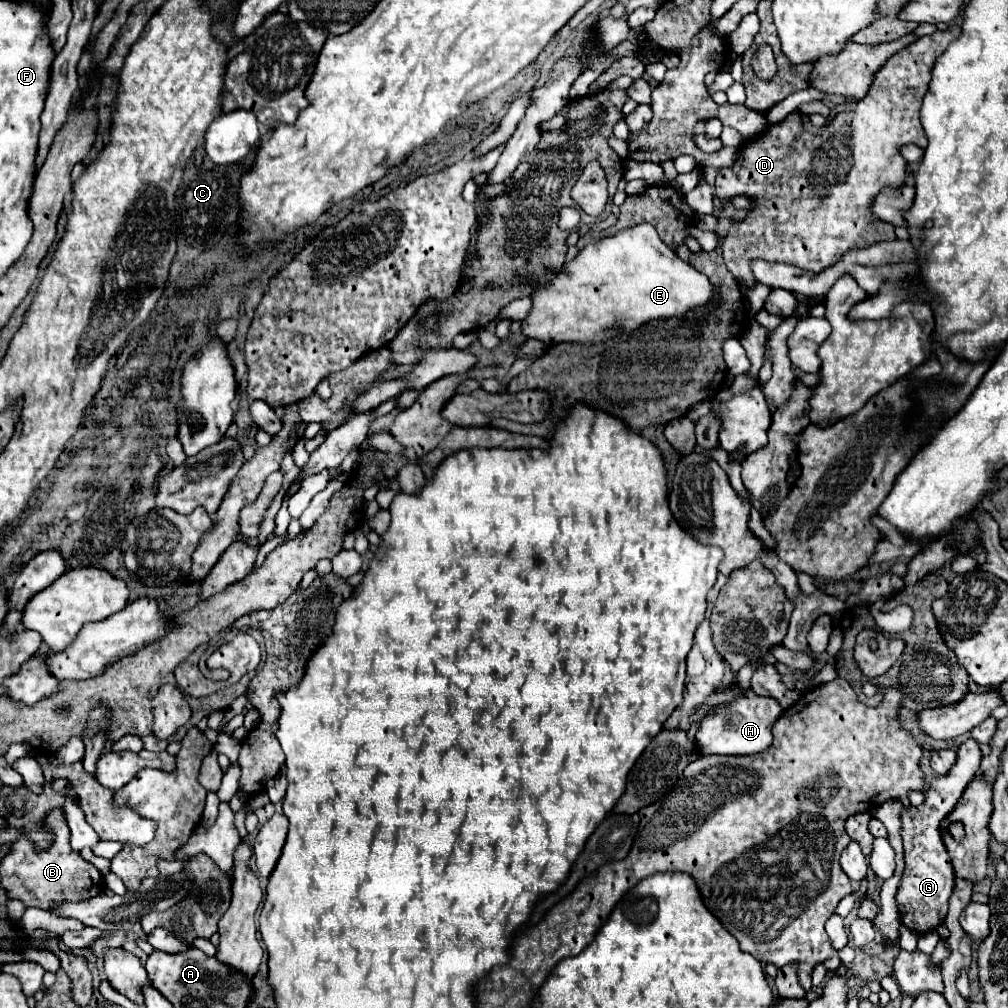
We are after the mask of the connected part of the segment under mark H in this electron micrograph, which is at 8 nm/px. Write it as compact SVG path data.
M739 697L733 703L719 707L715 713L709 713L701 719L701 725L695 733L695 743L699 753L711 755L755 755L765 751L771 745L771 727L781 715L781 707L771 697Z

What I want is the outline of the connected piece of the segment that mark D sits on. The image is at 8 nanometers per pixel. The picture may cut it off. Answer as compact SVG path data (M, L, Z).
M953 25L945 31L945 43L943 31L935 31L933 35L925 35L895 53L881 67L881 71L877 71L877 77L865 99L855 101L857 105L853 111L845 113L845 121L833 119L833 123L823 135L805 133L801 125L801 115L793 111L785 121L769 125L767 131L763 131L757 139L747 141L739 149L737 163L733 163L733 167L729 169L721 169L715 181L717 197L721 199L721 203L727 203L729 197L739 193L751 195L755 199L753 211L741 223L733 223L727 231L727 237L723 237L721 241L725 265L737 281L745 285L755 283L749 267L751 259L787 263L807 269L811 273L821 273L825 267L841 259L849 249L865 249L875 243L895 239L895 225L875 217L871 205L883 187L897 189L905 181L905 159L899 155L899 147L905 143L915 143L921 149L927 147L927 137L923 137L923 127L919 121L921 103L929 89L935 59L959 35L961 29Z

